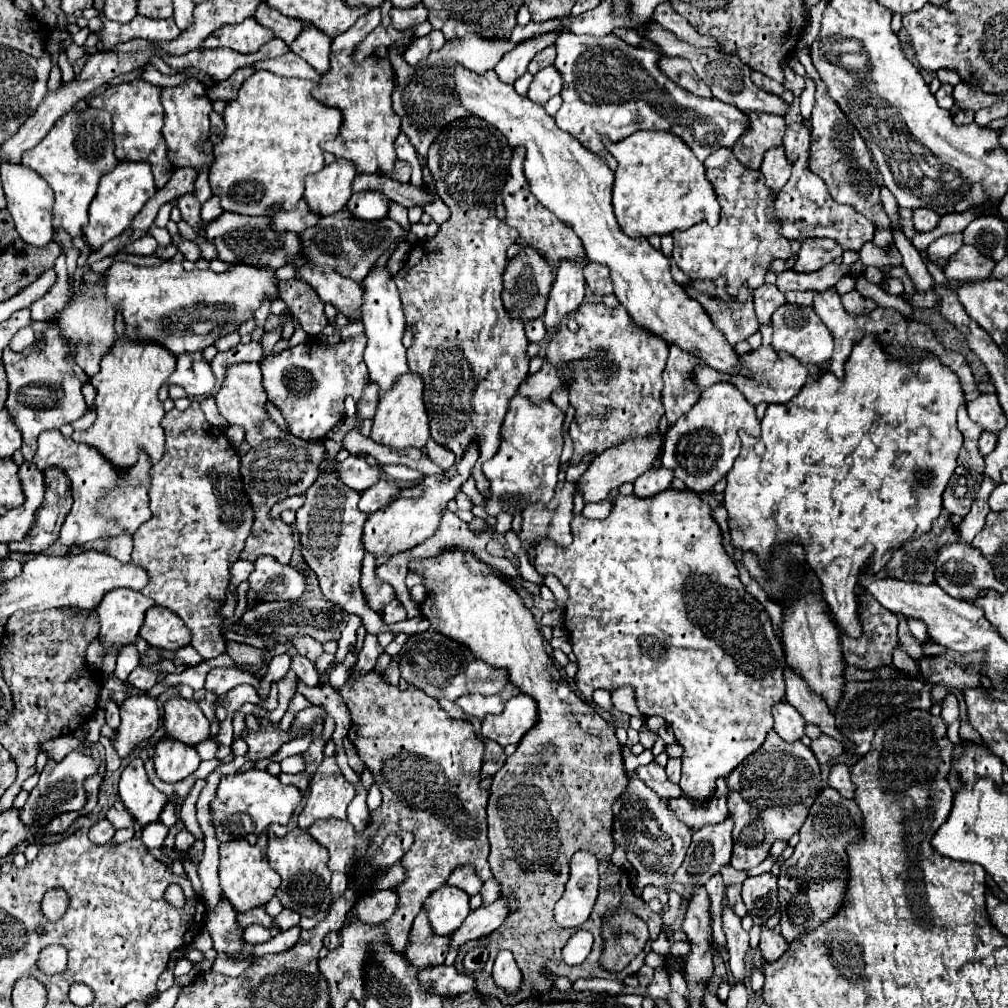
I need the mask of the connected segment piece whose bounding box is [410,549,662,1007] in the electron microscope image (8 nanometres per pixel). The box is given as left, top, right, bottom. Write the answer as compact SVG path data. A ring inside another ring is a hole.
M450 549L450 551L444 551L442 555L436 555L436 557L412 561L410 571L416 571L416 573L426 577L428 599L420 605L420 611L430 621L432 629L466 645L466 647L470 647L470 651L474 651L480 661L494 665L498 669L506 669L508 677L510 677L510 685L516 687L520 693L532 697L538 705L536 725L520 739L516 753L506 759L504 767L494 775L494 781L490 787L490 801L488 801L490 857L488 857L488 863L490 863L494 879L500 883L500 899L508 901L510 913L508 913L502 927L498 927L494 933L478 939L478 945L484 945L488 949L490 959L488 959L484 971L478 973L478 977L476 977L476 991L482 995L496 995L506 1007L510 1007L510 1005L516 1005L520 1001L526 1001L532 995L548 995L554 989L554 981L550 979L550 975L564 975L570 981L576 981L580 977L584 977L584 979L608 977L608 979L622 981L624 977L634 975L644 965L644 957L650 951L650 943L662 931L662 917L660 917L660 913L652 911L650 905L642 897L636 897L632 893L628 871L622 867L616 867L612 863L612 853L616 847L616 843L612 839L612 831L614 831L612 805L618 801L620 793L624 793L626 785L628 785L628 775L624 771L624 759L622 759L622 747L616 739L614 727L610 727L590 703L578 699L578 695L572 691L568 679L564 679L562 671L548 655L548 651L544 647L544 639L542 639L540 629L538 629L538 623L534 621L530 609L526 609L526 605L522 603L518 593L496 571L492 571L486 563L476 559L474 553L462 551L462 549ZM580 849L592 851L598 857L598 861L604 863L604 865L600 865L600 897L598 897L598 903L594 905L590 919L584 925L580 925L576 929L562 929L556 925L552 909L554 909L554 903L564 893L564 885L568 881L568 861L570 861L572 853L580 851ZM622 901L630 911L634 911L638 917L642 917L648 923L650 941L648 941L646 949L618 975L610 975L606 971L600 971L600 967L598 967L598 957L600 957L598 951L600 949L596 949L596 953L590 953L590 957L582 965L576 965L576 967L566 965L560 957L560 951L562 951L564 943L570 939L570 935L574 935L578 929L586 929L592 935L598 935L598 939L600 939L602 913L608 911L610 907L622 903ZM502 949L512 951L518 967L522 967L522 975L526 973L534 979L534 981L524 981L522 991L510 999L502 989L498 989L494 985L492 975L490 975L496 953Z

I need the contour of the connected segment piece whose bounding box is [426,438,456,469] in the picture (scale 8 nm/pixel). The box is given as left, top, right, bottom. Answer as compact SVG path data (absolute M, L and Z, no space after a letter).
M429 438L426 444L428 457L442 469L448 469L456 462L456 457L452 451L436 443Z

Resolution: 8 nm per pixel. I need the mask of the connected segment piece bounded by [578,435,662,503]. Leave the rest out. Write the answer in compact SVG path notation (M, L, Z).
M654 435L648 439L630 439L630 441L622 443L620 447L612 447L612 449L604 451L602 455L598 455L578 481L578 489L582 493L584 503L604 501L612 489L618 489L620 485L634 481L636 477L646 473L652 467L656 455L660 453L660 447L662 447L662 439L658 435Z

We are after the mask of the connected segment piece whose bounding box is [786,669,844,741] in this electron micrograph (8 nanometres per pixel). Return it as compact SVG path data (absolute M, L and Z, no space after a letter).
M786 669L786 699L790 705L794 705L802 717L808 721L808 723L814 723L822 729L822 733L842 741L842 733L838 733L836 725L834 725L834 717L828 713L828 707L826 703L814 695L808 685L792 671L792 669Z

